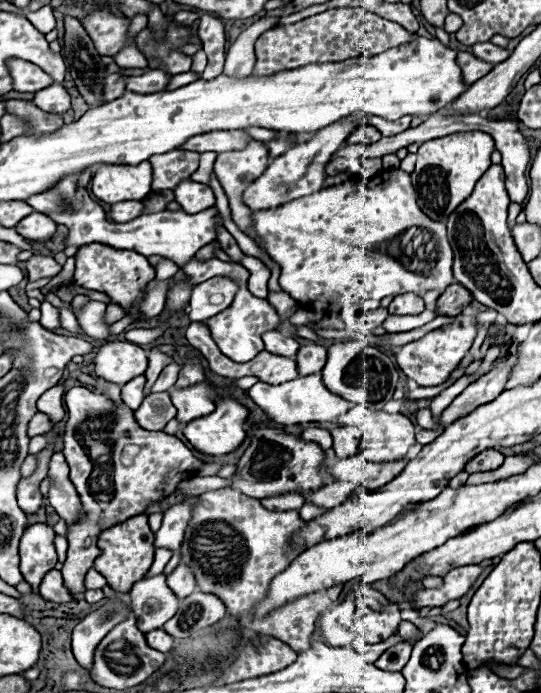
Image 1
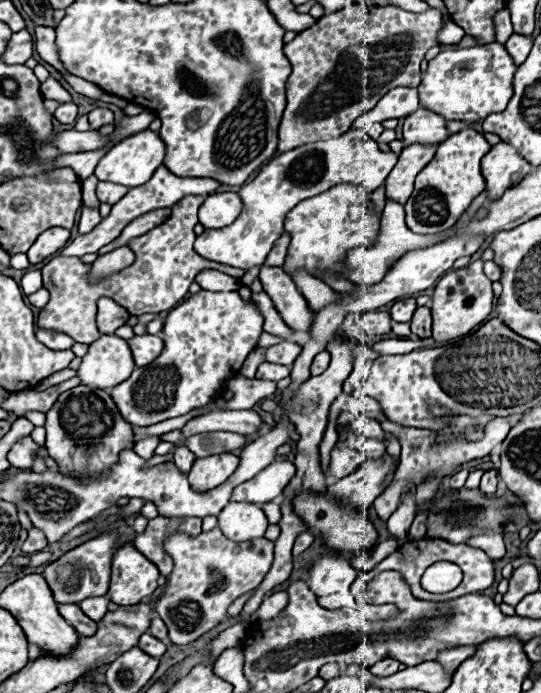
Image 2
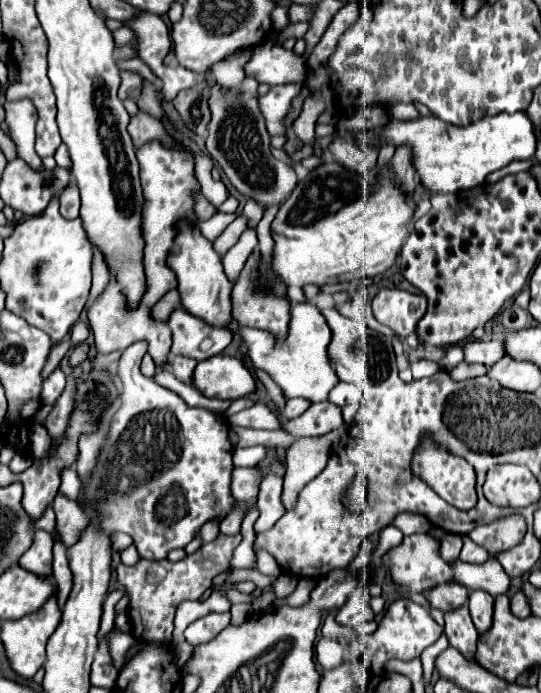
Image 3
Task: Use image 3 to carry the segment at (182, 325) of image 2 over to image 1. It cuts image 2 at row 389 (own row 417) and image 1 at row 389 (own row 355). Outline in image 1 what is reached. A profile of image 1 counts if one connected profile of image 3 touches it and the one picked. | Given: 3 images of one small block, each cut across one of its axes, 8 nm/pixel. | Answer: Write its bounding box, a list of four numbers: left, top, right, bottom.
[122,376,146,410]

